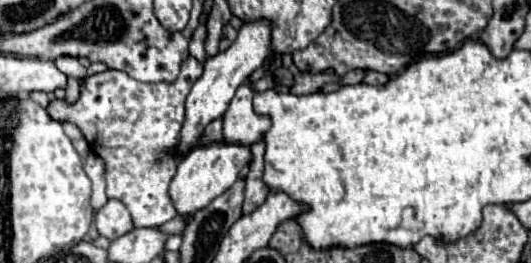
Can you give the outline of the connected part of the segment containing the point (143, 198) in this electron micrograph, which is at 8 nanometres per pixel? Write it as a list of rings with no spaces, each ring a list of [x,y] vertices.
[[[195,57],[183,61],[179,77],[171,83],[141,83],[129,77],[125,71],[107,69],[103,73],[81,79],[81,95],[75,103],[67,103],[65,99],[51,99],[47,105],[51,119],[77,125],[85,135],[91,151],[105,161],[107,197],[121,199],[127,205],[135,227],[159,227],[177,215],[177,209],[169,197],[169,183],[177,171],[175,157],[181,141],[181,123],[185,121],[185,99],[201,73],[203,65]]]

